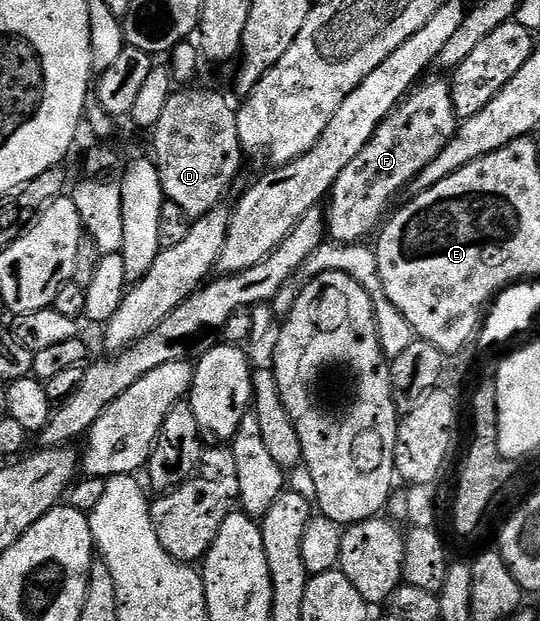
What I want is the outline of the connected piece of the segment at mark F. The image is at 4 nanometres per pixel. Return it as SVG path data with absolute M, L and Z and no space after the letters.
M441 77L429 80L422 80L391 111L391 115L383 119L367 147L363 147L363 151L359 151L355 160L340 173L339 179L335 179L333 191L327 198L327 237L330 242L338 241L333 243L341 247L356 245L364 242L368 233L376 234L390 212L389 204L408 190L419 171L423 171L423 167L427 167L427 163L431 163L455 135L459 118L453 102L452 84Z

